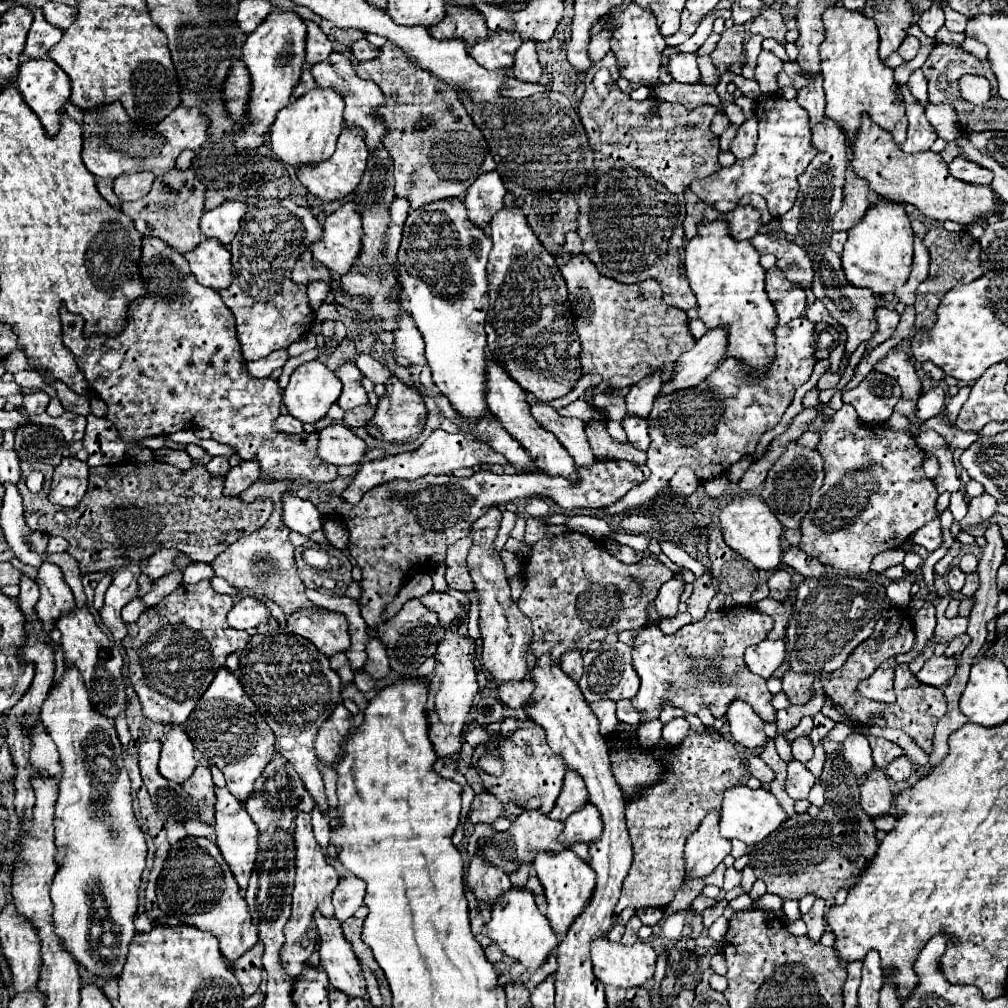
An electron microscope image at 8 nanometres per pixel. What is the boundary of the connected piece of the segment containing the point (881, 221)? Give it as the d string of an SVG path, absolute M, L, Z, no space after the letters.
M882 200L874 208L866 212L866 216L848 232L848 240L842 252L842 270L846 280L858 288L870 288L874 294L888 294L900 288L908 276L912 266L912 238L914 232L910 228L908 214L902 204Z

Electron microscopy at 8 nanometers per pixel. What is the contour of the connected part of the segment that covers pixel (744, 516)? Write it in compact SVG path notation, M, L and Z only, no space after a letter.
M758 496L734 498L720 514L720 528L722 528L724 542L736 554L740 554L744 560L748 560L756 570L772 572L778 568L778 564L782 560L780 538L782 538L784 528L778 522L778 518L770 512L770 508L764 504L762 498L758 498Z

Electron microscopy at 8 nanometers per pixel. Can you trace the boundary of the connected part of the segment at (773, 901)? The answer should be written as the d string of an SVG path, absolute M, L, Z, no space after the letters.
M766 893L757 900L757 906L762 910L772 911L776 914L782 908L783 901L779 896Z

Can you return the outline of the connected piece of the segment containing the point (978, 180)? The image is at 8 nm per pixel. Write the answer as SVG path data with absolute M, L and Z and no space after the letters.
M962 156L954 158L954 162L950 164L950 174L966 184L980 184L980 186L988 186L992 182L992 172L988 172L986 168L978 166L976 162L970 162Z

